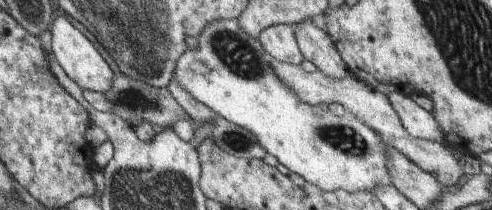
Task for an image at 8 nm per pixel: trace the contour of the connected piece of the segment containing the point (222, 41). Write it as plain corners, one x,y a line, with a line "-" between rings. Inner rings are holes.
238,19
212,21
210,25
206,25
206,31
202,31
197,38
198,47
186,49
178,58
174,81
182,89
186,89
196,101
209,107
214,115
248,129
266,149
266,153
274,155
284,167
304,177
308,183
322,187
324,191
341,189
350,193
370,191
374,194
374,189
380,184
393,185
389,164
386,163
386,144
377,132
354,116
338,116
328,107
308,105
298,99
298,95
288,85
284,85
270,67
272,57
262,49
259,38
254,39
242,31

